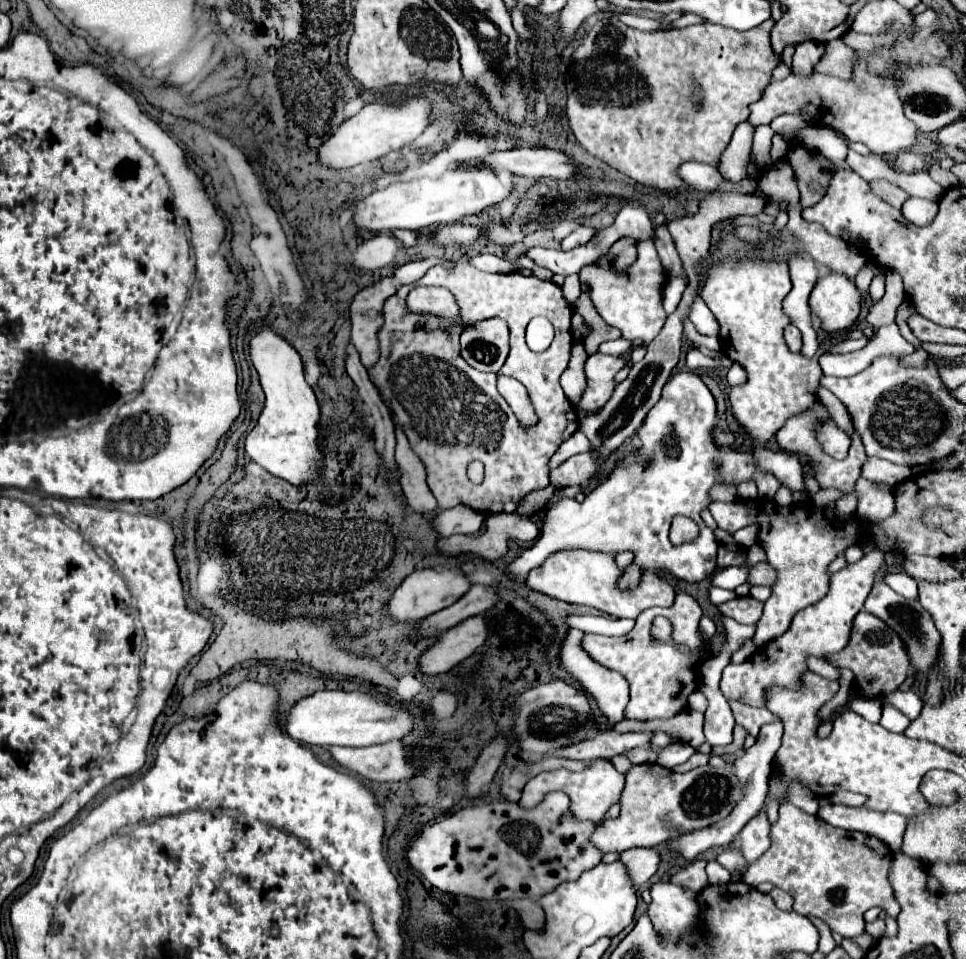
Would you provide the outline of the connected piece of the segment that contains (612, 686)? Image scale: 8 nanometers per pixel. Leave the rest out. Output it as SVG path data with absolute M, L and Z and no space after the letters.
M569 630L565 644L561 648L561 664L569 674L573 674L581 682L583 690L597 700L597 706L601 708L601 712L609 716L609 720L621 722L625 718L625 706L629 704L629 682L623 678L623 674L617 674L615 670L609 670L605 666L599 666L599 662L593 662L589 654L581 650L581 638L581 630Z

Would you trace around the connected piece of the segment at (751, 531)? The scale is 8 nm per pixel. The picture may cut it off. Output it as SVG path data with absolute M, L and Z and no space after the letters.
M747 526L747 528L741 528L733 534L733 540L745 548L753 546L757 542L757 526Z

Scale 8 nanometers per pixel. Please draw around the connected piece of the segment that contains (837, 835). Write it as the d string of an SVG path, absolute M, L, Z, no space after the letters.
M783 802L777 822L771 824L769 838L769 850L757 862L749 864L743 880L755 888L761 882L771 882L789 892L795 900L793 910L797 914L819 916L833 932L855 938L857 934L865 934L863 914L869 908L881 906L889 916L901 912L889 886L891 850L877 836L835 828L819 816L809 816L793 804Z

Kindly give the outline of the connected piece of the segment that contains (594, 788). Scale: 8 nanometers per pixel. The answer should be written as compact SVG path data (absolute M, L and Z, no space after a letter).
M597 760L589 770L583 770L583 772L569 772L569 770L553 770L553 772L541 772L539 776L531 778L525 788L523 788L523 796L519 800L521 806L529 808L529 806L537 806L543 796L547 792L553 792L553 790L563 790L565 794L571 796L571 808L573 808L573 814L579 818L579 820L603 820L605 814L607 814L607 808L613 804L613 802L619 802L621 798L621 790L625 786L625 776L621 776L613 764L609 760Z

